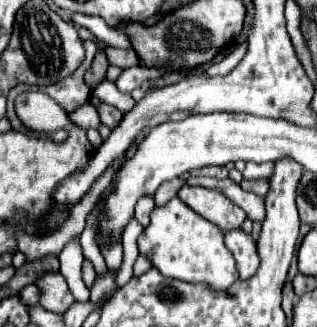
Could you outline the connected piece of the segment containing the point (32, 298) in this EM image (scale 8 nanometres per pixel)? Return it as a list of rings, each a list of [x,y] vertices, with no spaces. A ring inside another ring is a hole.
[[[35,284],[25,286],[19,293],[21,301],[28,305],[38,305],[40,298],[40,291]]]

